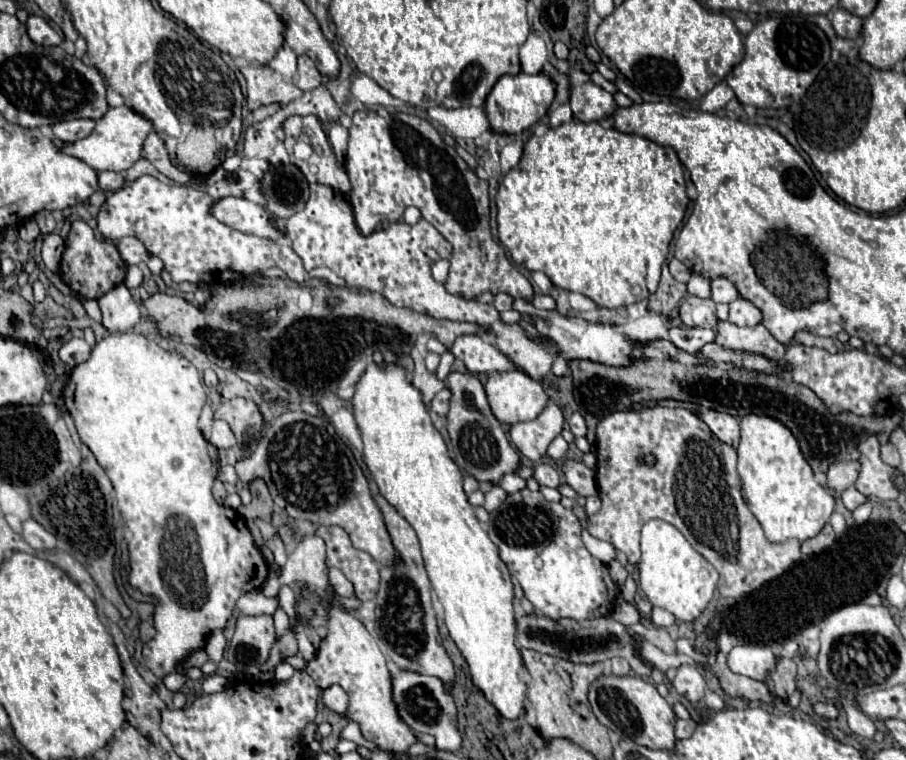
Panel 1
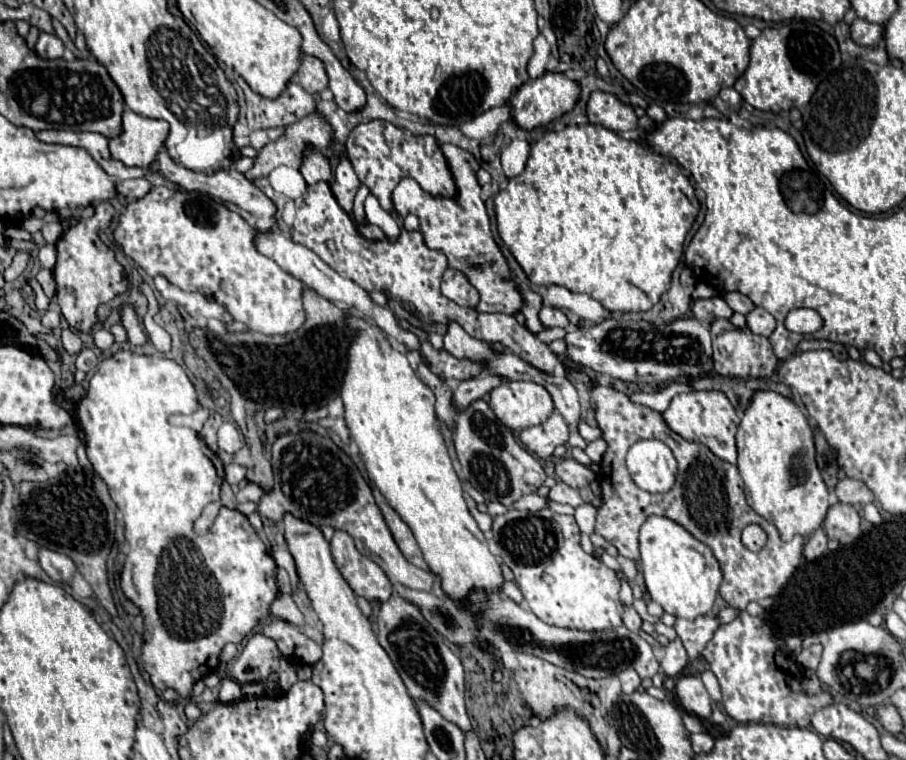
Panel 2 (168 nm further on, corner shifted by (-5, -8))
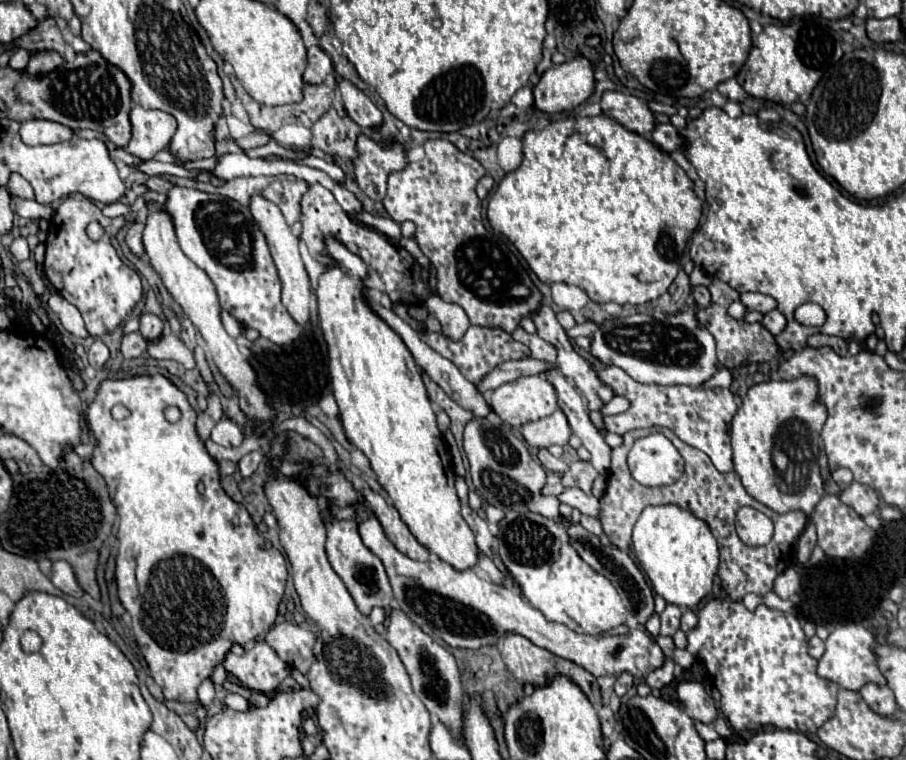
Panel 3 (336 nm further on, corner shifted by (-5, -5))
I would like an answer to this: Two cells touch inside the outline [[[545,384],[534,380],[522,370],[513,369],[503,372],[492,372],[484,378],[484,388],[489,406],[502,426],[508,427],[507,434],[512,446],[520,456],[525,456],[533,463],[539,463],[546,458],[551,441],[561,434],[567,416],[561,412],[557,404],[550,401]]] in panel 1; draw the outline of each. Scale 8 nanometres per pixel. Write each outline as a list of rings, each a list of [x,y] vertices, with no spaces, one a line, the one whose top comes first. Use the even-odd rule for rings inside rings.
[[[513,369],[503,372],[492,372],[484,378],[484,388],[489,406],[500,424],[509,427],[512,424],[535,420],[540,416],[545,406],[548,406],[550,394],[546,392],[545,384],[534,380],[522,370]]]
[[[549,401],[535,420],[512,424],[507,428],[507,434],[520,456],[539,463],[545,460],[549,444],[561,434],[566,422],[566,414],[563,418],[561,408]]]

